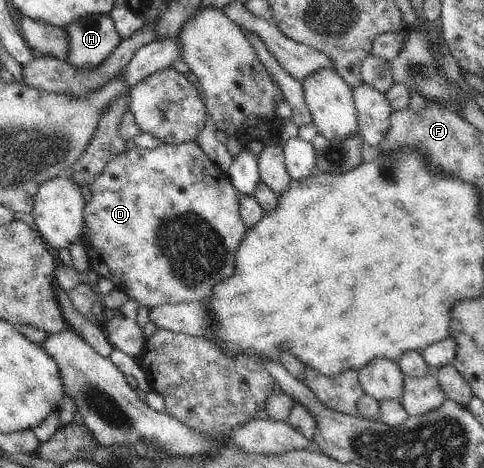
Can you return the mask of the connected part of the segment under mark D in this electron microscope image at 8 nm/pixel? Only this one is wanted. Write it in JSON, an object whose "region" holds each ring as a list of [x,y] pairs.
{"region":[[[196,141],[179,143],[178,145],[159,145],[154,149],[134,147],[114,156],[104,171],[88,186],[87,201],[84,206],[84,236],[83,244],[88,254],[89,267],[100,278],[107,278],[113,282],[115,288],[123,291],[130,299],[139,301],[141,305],[156,307],[165,303],[189,304],[193,301],[209,300],[212,288],[233,276],[236,269],[236,252],[243,242],[248,228],[245,226],[240,215],[240,192],[233,186],[226,170],[215,164]]]}

